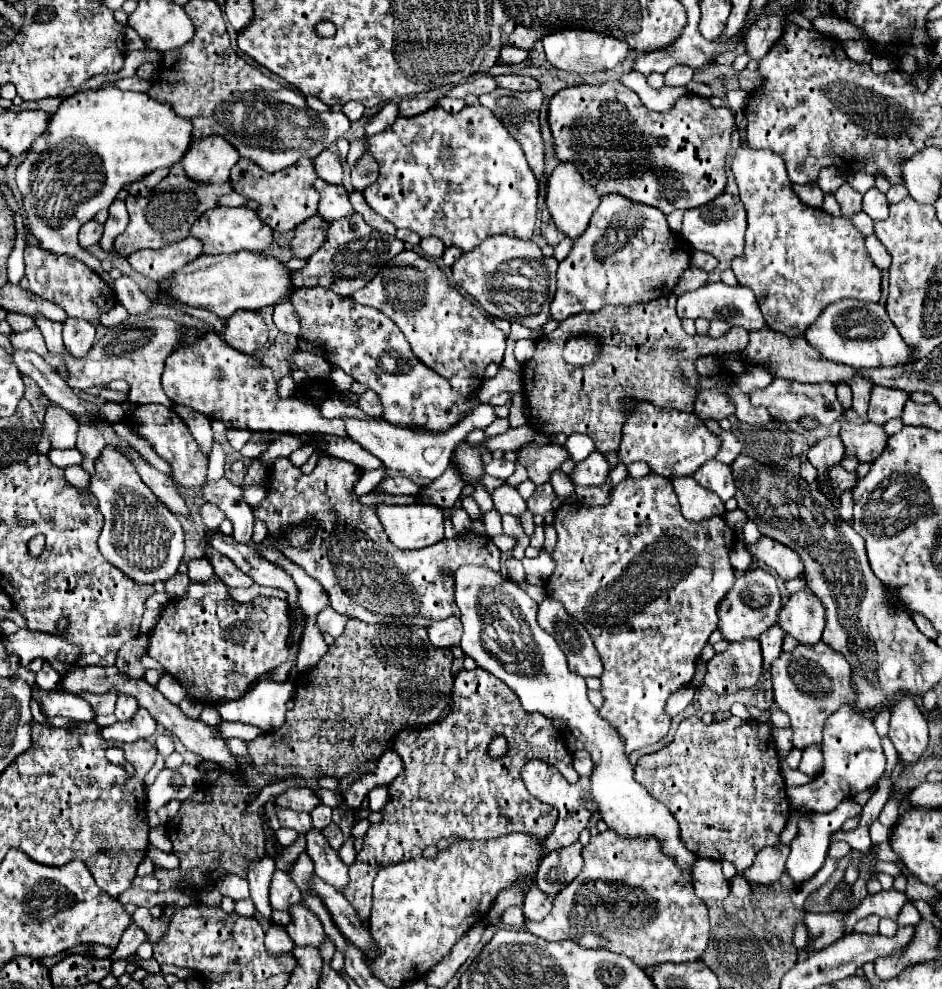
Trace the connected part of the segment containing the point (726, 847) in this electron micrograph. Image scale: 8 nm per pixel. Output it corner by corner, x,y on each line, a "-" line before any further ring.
697,716
685,718
679,724
671,744
655,754
639,758
634,778
647,788
653,798
667,798
667,808
679,820
683,828
683,840
695,850
697,858
717,862
729,860
737,874
753,864
753,858
761,848
775,846
779,842
779,834
789,820
789,802
775,756
771,726
763,720
741,720
731,716
721,722
705,724

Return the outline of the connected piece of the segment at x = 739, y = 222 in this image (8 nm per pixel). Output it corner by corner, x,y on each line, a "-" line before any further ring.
723,194
721,200
733,204
731,208
723,208
723,202
721,206
717,204
703,204
701,208
691,208
685,212
685,218
683,218
683,228
681,228
681,236
687,240
687,244
691,246
691,250
701,250
701,252
709,252
713,254
719,262
731,262
735,256
739,256
743,252
743,246
745,246
745,228
747,228
747,212
745,212
745,206
743,202
739,200
737,194

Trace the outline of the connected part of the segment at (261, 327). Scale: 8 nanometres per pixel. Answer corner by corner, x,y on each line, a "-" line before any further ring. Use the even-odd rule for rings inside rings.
235,312
223,332
223,340
243,354
255,354
267,342
267,336
269,330
257,312

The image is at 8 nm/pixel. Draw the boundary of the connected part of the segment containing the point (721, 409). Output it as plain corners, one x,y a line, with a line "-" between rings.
703,390
699,392
695,400
695,416
705,420
723,420
729,418
735,412
735,406
729,402
729,396
723,396
721,392

